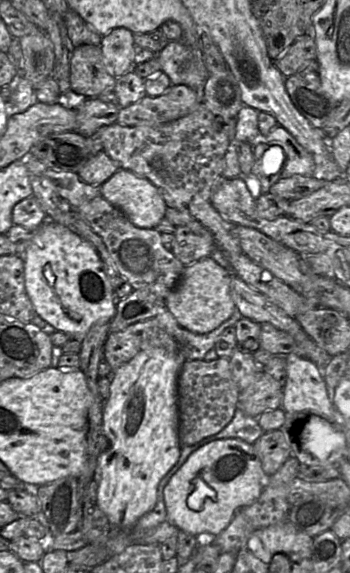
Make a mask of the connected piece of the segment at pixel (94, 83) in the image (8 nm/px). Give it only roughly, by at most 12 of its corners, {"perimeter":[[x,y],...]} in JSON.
{"perimeter":[[100,45],[75,47],[70,87],[97,98],[113,91]]}

